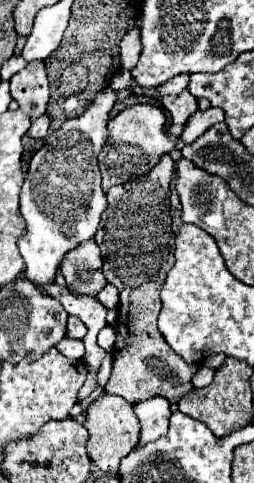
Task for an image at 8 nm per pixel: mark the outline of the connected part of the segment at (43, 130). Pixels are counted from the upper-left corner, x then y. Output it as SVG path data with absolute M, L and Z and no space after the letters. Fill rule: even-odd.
M42 114L38 118L32 118L32 126L28 130L30 138L46 138L48 136L48 124L50 124L50 120L48 120L46 114Z

